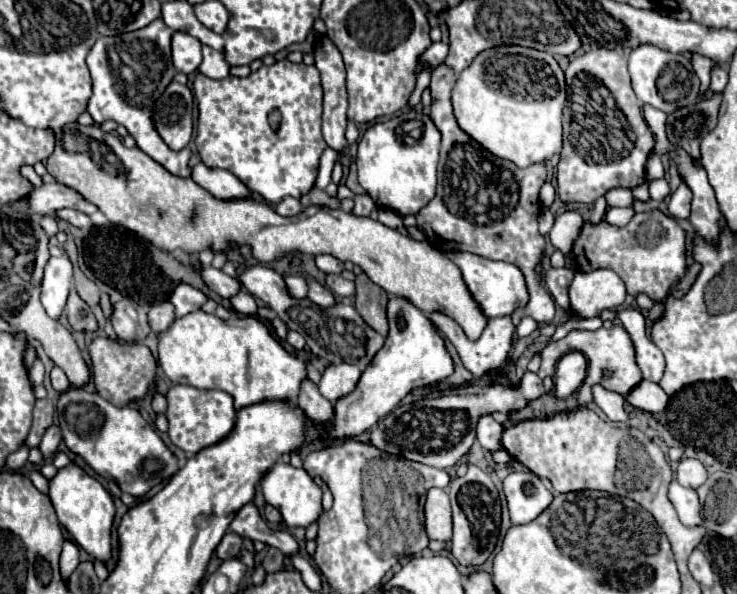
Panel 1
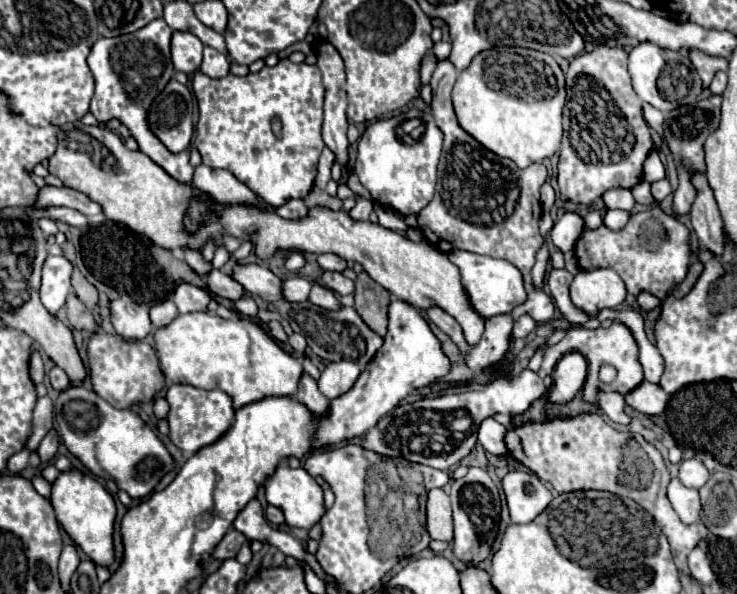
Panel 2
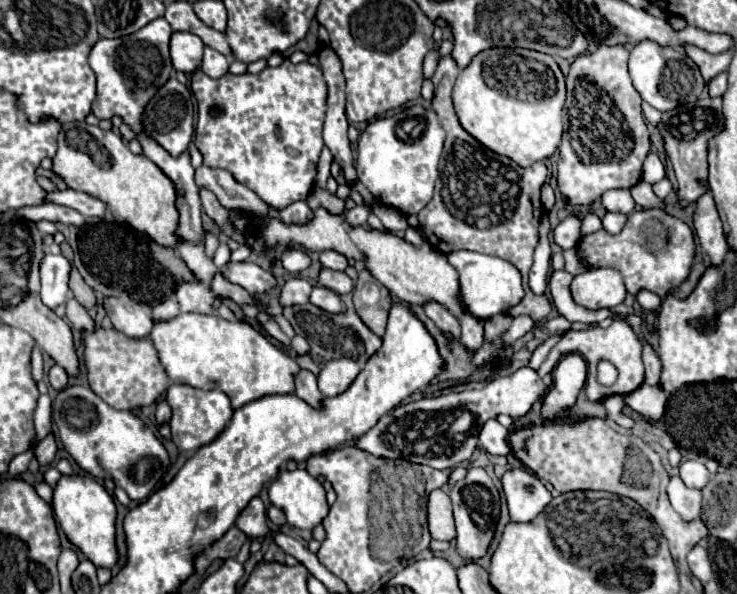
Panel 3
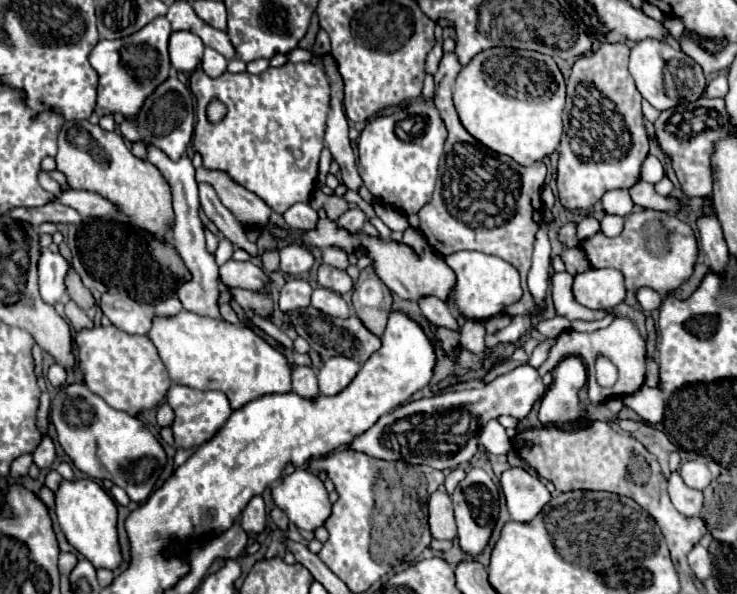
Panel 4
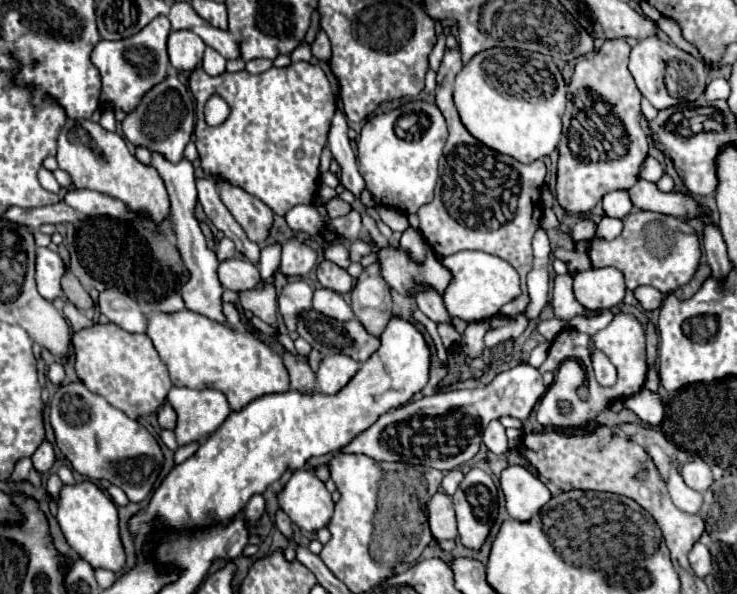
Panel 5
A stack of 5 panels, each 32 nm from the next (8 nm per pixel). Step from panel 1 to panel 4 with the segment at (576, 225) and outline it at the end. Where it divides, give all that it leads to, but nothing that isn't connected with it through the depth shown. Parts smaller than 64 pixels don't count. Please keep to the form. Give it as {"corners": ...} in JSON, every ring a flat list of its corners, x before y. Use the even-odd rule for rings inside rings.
{"corners":[[570,222,561,227,558,231,558,240,562,246,566,248,574,248,578,246,578,236,576,236,576,223]]}

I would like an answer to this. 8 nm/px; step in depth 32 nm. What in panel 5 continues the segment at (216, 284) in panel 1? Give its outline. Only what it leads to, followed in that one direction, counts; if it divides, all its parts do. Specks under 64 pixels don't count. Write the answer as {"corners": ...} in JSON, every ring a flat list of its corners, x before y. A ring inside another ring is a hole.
{"corners":[[266,284,260,290,242,290,238,292,240,304,246,310,252,310,254,316,268,322,270,326,276,326,276,290,272,284]]}

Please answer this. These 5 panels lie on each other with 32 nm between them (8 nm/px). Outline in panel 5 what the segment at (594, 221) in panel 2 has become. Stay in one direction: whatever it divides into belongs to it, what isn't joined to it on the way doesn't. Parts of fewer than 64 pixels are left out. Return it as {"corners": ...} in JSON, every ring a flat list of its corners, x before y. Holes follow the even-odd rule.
{"corners":[[584,218,572,228,572,238,574,240,590,240,594,236,594,232,596,232,596,222,590,218]]}

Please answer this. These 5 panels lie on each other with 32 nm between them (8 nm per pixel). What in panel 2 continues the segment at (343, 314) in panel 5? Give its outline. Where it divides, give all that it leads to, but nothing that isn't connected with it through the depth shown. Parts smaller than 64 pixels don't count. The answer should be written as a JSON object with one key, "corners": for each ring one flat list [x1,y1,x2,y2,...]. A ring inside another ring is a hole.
{"corners":[[312,284,312,290,310,290,310,298,308,298,308,300,310,300,312,304,316,304,316,306,320,306,320,308,328,308,328,310,340,306,336,294,334,294,332,290,320,286,320,284]]}

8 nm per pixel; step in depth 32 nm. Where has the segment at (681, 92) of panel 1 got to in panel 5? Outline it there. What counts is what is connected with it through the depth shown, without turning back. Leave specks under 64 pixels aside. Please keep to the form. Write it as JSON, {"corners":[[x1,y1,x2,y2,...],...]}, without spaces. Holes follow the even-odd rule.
{"corners":[[656,36,644,38,632,48,630,74,636,80,636,86,642,92,642,96,656,110,666,110,670,106,680,104,682,100,694,102,704,94,704,88,706,88,706,70,704,70,702,62,698,62,690,54,682,52,676,46,670,46,668,42,656,38]]}

